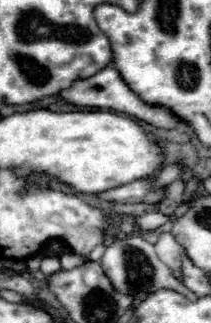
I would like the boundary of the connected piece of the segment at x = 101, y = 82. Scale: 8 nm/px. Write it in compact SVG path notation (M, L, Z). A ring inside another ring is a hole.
M113 66L103 68L101 72L97 72L91 78L75 80L67 90L61 90L57 96L65 104L83 106L83 108L109 108L113 112L129 114L133 118L139 118L143 122L149 122L149 124L153 124L157 128L175 128L175 126L181 126L181 122L169 110L163 110L161 106L147 106L145 102L139 102L139 98L135 98L135 92L119 78L119 72Z

